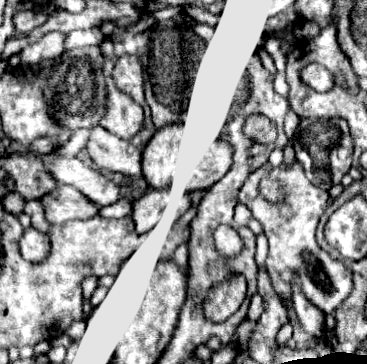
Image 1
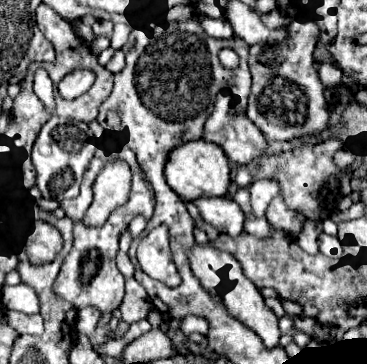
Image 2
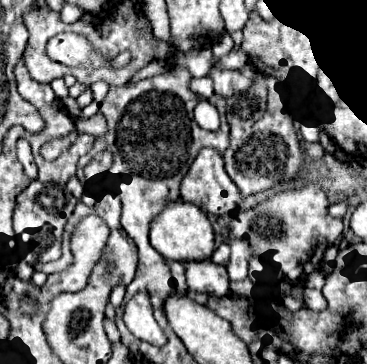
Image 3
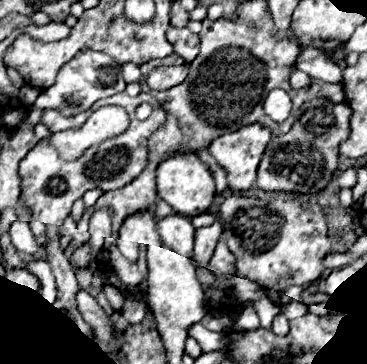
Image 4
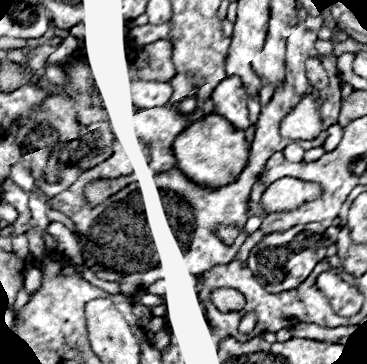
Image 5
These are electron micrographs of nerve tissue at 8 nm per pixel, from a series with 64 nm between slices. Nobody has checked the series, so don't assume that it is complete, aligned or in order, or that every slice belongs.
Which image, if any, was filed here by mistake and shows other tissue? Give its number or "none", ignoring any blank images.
none

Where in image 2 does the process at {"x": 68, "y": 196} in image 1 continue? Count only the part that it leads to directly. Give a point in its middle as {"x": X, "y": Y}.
{"x": 279, "y": 216}

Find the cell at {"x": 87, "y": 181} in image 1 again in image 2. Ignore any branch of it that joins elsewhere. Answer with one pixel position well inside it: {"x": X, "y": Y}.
{"x": 263, "y": 191}

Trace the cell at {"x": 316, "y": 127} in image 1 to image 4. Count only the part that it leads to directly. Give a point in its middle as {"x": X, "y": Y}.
{"x": 90, "y": 76}

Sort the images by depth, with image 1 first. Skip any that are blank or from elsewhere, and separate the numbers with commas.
1, 5, 2, 3, 4

